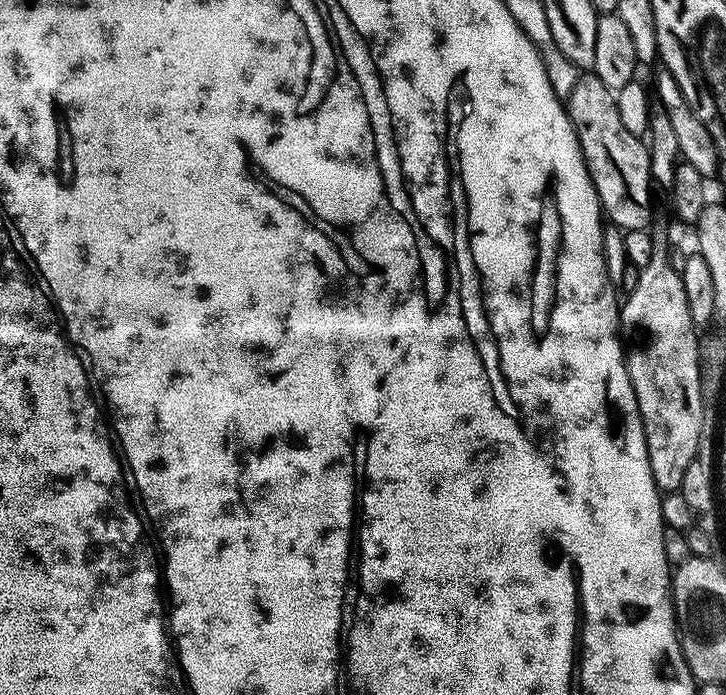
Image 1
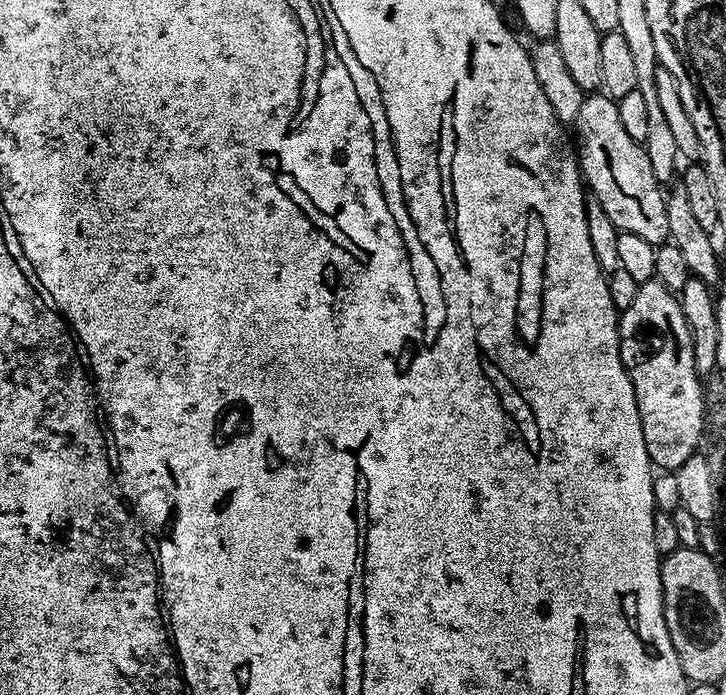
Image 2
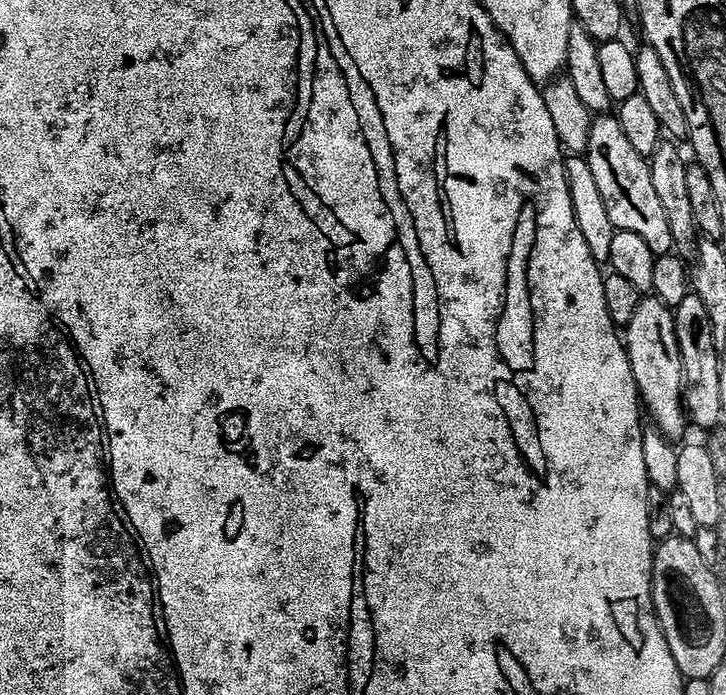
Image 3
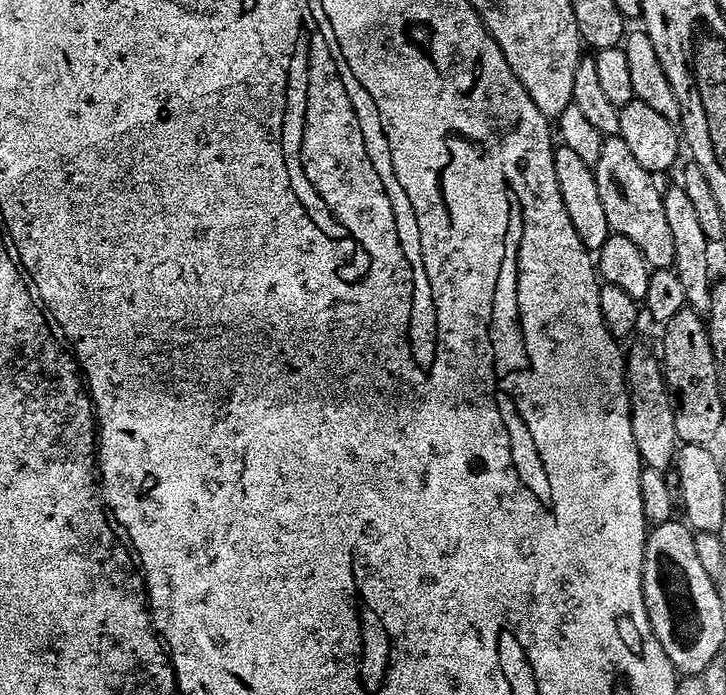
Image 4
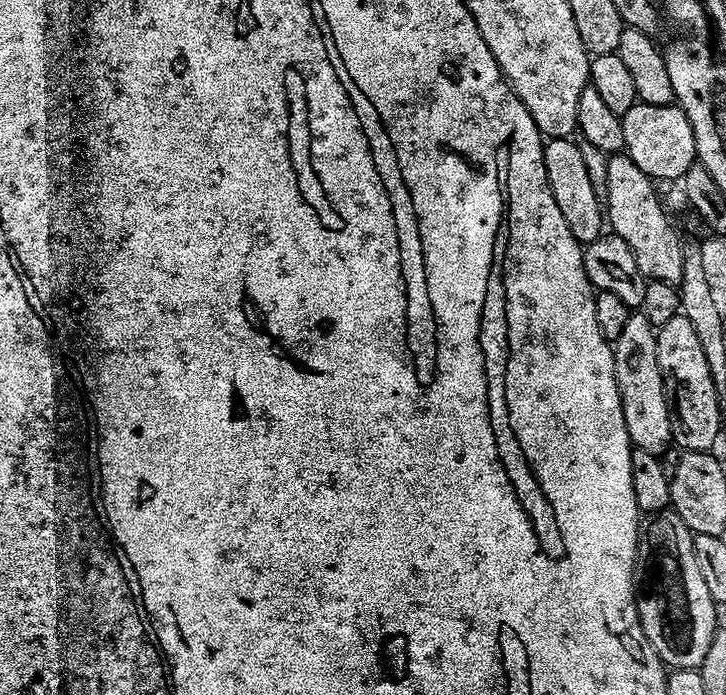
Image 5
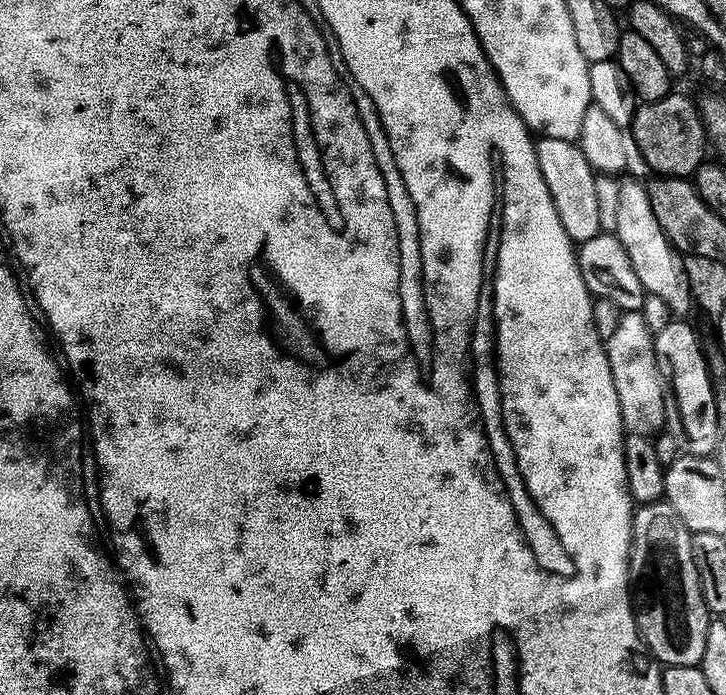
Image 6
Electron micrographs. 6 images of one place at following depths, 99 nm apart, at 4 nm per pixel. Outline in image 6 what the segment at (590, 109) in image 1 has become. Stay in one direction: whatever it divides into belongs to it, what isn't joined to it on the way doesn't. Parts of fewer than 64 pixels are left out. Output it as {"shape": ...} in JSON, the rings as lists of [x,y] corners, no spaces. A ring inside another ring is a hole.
{"shape":[[[621,179],[619,183],[618,222],[614,235],[622,242],[626,258],[630,258],[630,266],[634,266],[634,274],[638,274],[638,282],[642,282],[645,293],[662,298],[673,317],[687,317],[687,312],[694,308],[694,297],[684,265],[685,257],[659,225],[651,209],[647,187],[636,180]]]}

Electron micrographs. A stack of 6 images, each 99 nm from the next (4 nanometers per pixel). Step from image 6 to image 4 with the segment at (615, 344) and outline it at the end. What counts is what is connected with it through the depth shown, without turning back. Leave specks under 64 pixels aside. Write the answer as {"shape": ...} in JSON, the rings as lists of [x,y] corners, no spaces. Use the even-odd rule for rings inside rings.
{"shape":[[[644,344],[627,349],[624,362],[624,383],[628,390],[630,426],[634,434],[634,446],[638,446],[640,462],[646,468],[661,470],[673,467],[678,441],[674,430],[674,410],[670,410],[668,391],[664,385],[664,370],[657,353]]]}

